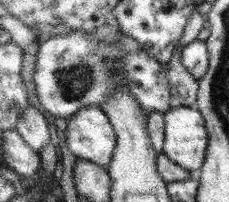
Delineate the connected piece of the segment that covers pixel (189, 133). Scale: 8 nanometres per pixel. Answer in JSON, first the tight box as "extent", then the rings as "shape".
{"extent":[163,104,210,174],"shape":[[[176,104],[164,114],[164,123],[163,153],[197,174],[205,165],[210,144],[206,118],[198,109]]]}

